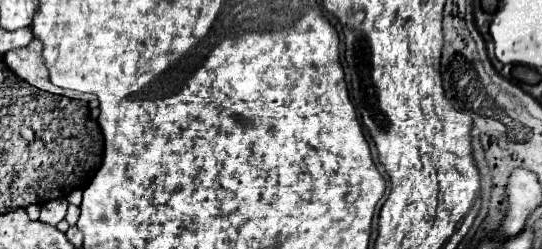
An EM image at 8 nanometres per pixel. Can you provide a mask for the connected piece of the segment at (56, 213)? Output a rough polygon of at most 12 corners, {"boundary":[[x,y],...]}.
{"boundary":[[67,200],[41,208],[39,220],[57,226],[65,218]]}

